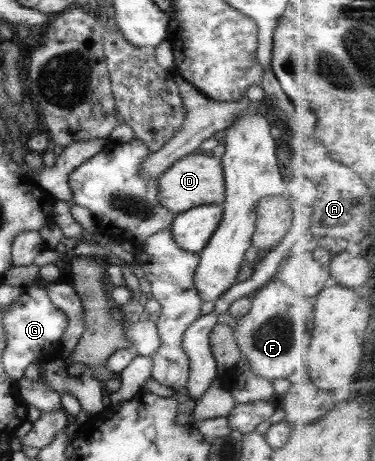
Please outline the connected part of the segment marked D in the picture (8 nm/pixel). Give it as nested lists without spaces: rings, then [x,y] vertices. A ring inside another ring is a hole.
[[[195,152],[186,154],[175,161],[156,178],[156,197],[160,204],[174,215],[184,213],[186,209],[198,205],[222,205],[224,176],[220,159],[207,153]]]

